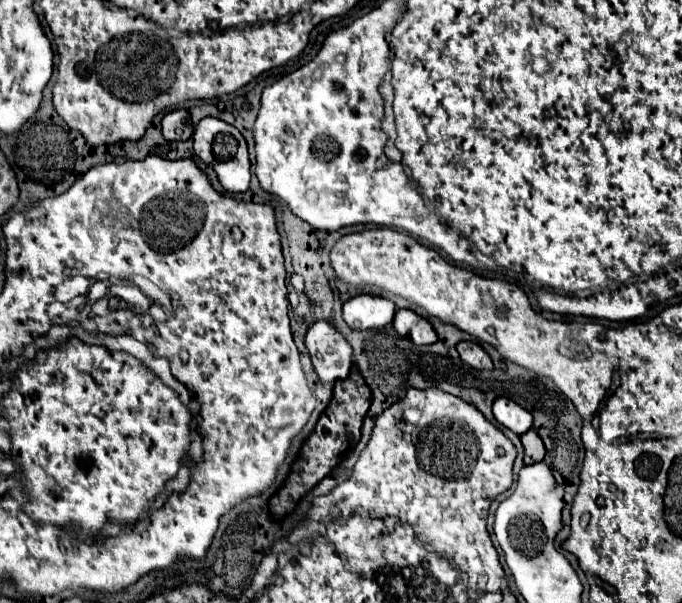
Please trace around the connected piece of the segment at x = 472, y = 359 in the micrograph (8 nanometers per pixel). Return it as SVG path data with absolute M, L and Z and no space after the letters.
M460 342L458 346L458 354L462 356L462 360L478 370L492 370L492 360L490 356L484 352L484 348L476 342Z

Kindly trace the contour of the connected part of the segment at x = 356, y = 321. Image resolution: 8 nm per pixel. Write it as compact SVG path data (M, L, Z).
M358 294L344 302L344 320L354 330L382 328L392 322L394 312L394 302L382 296Z

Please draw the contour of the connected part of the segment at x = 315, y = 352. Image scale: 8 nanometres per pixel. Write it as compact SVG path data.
M326 320L312 322L306 334L306 348L322 382L334 384L348 376L352 368L352 348L334 324Z

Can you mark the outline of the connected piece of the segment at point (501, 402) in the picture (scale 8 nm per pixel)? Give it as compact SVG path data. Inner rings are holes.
M498 398L498 400L494 400L492 412L494 412L494 418L502 426L510 428L516 434L524 434L526 430L532 428L532 416L530 416L530 412L524 410L520 404L516 404L510 398Z

